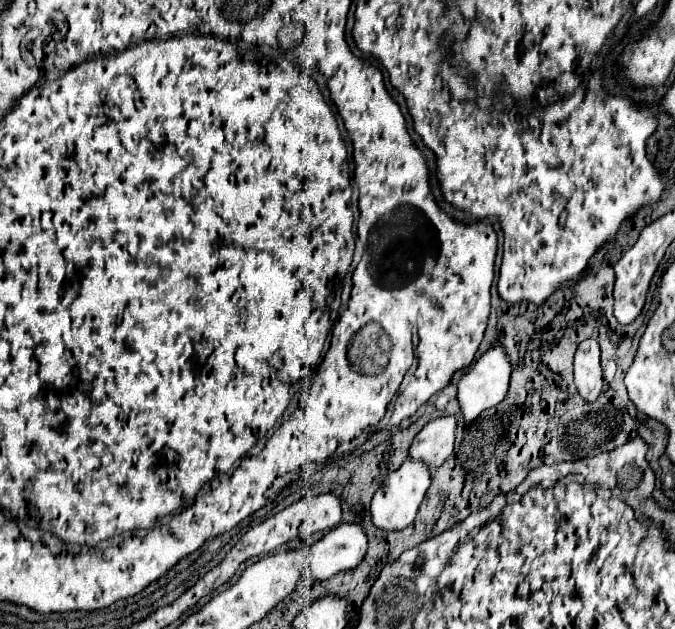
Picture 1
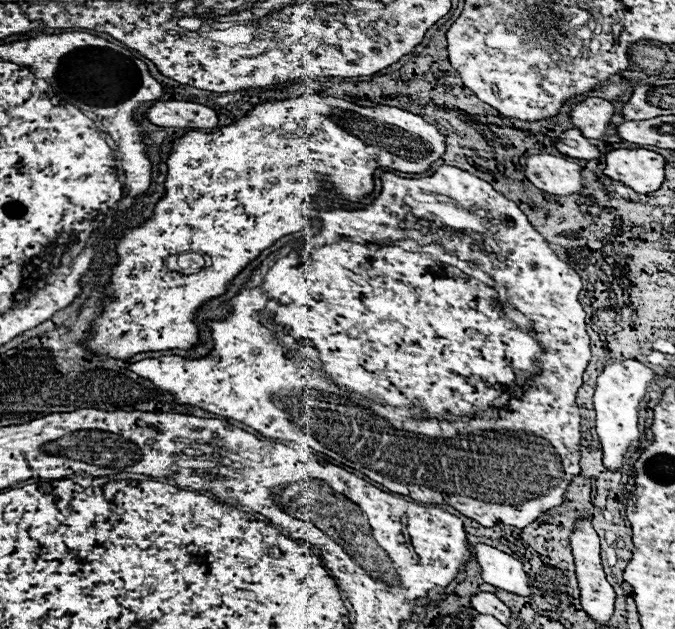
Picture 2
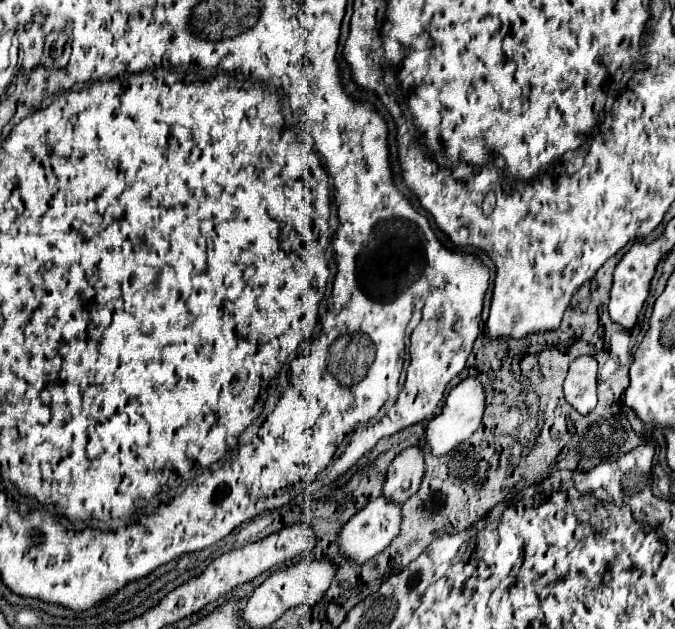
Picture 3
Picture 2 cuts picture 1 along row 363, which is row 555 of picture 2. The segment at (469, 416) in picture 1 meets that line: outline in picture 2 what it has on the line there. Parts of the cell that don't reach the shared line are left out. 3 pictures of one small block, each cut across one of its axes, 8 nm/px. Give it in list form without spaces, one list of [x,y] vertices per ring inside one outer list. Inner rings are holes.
[[[476,544],[474,550],[476,550],[476,560],[482,568],[482,578],[488,584],[518,596],[526,596],[526,598],[532,596],[528,574],[524,572],[522,564],[516,558],[486,544]]]

